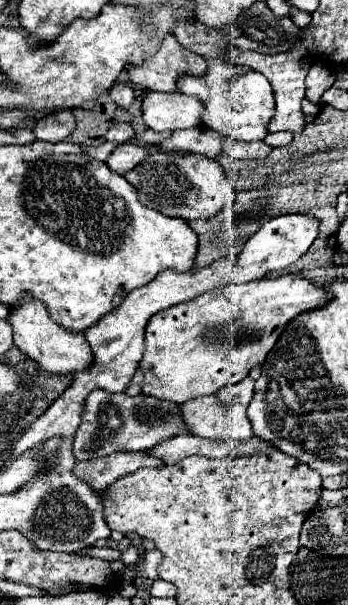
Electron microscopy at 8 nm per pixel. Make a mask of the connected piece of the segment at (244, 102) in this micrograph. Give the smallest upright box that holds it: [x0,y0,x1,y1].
[174,18,274,142]

